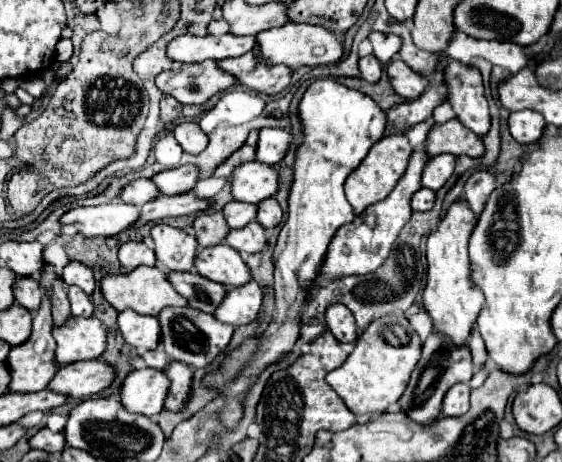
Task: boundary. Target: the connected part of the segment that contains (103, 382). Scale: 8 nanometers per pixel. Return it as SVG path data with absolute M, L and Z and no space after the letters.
M94 359L94 361L78 361L74 365L64 365L50 381L48 389L54 393L62 393L68 399L84 399L94 393L106 389L114 379L114 371L110 365Z

